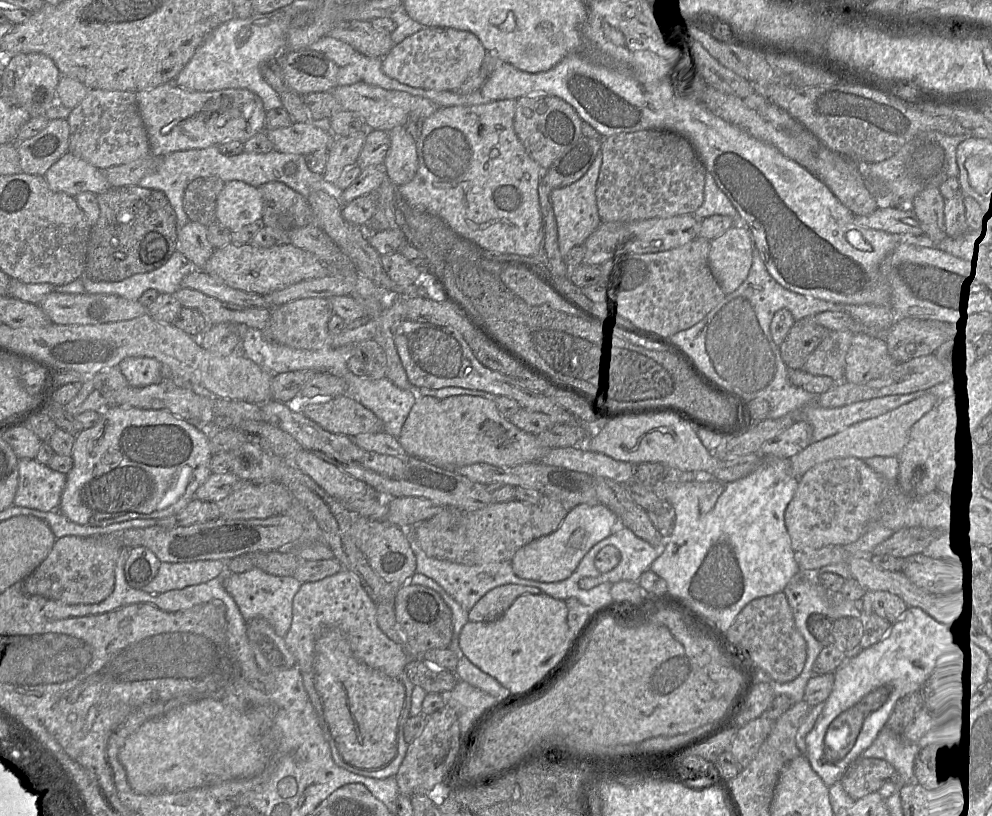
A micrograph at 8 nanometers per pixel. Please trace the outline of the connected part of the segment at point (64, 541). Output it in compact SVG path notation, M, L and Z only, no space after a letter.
M71 535L56 538L48 556L22 581L23 591L66 604L99 603L114 590L115 565L120 548L109 545L98 537Z

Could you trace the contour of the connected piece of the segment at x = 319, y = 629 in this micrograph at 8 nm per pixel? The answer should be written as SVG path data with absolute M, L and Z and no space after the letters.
M343 568L320 581L302 583L293 598L292 622L284 641L296 658L304 688L315 709L334 762L366 777L395 777L409 745L405 741L403 728L410 717L412 691L415 687L406 673L410 655L379 628L377 604L364 590L358 577Z

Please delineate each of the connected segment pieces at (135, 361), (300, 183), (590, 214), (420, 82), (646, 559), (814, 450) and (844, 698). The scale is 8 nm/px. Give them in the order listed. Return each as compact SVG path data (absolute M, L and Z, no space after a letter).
M127 357L118 365L130 386L144 387L163 381L161 363L150 357Z
M215 145L201 149L175 151L162 156L159 159L157 170L143 177L137 185L164 192L175 211L177 232L179 234L179 230L189 222L183 208L185 189L190 182L200 177L218 177L225 183L233 180L243 181L257 188L268 182L281 182L305 198L313 191L329 191L329 188L331 188L331 183L326 182L322 174L309 170L305 162L305 155L272 150L268 153L243 151L235 156L227 156L222 154Z
M600 149L588 171L579 180L566 187L553 189L550 192L550 202L557 222L559 251L564 260L570 249L575 245L584 244L588 236L601 223L596 199L596 188L601 165L602 153Z
M424 27L394 45L383 57L381 68L388 77L415 88L457 91L480 70L487 52L471 32L448 27Z
M625 526L613 533L606 544L619 549L621 553L619 564L598 577L582 578L579 582L580 588L589 590L601 583L615 584L625 580L638 582L640 576L649 570L652 563L661 555L662 548L654 547Z
M926 394L875 418L855 423L841 432L813 442L791 458L791 467L797 478L817 464L840 458L855 457L866 460L875 456L898 457L906 444L911 426L935 404L935 397Z
M907 607L901 618L891 624L882 640L854 654L847 654L847 659L834 671L832 691L813 729L806 736L806 758L828 787L840 781L849 765L872 744L885 727L896 702L908 694L918 692L929 677L936 654L940 652L942 630L921 609Z

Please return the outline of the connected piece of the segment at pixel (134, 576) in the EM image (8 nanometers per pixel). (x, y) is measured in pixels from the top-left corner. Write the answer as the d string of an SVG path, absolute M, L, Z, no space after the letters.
M132 547L124 564L127 583L132 588L142 590L157 575L160 564L155 553L147 547Z

